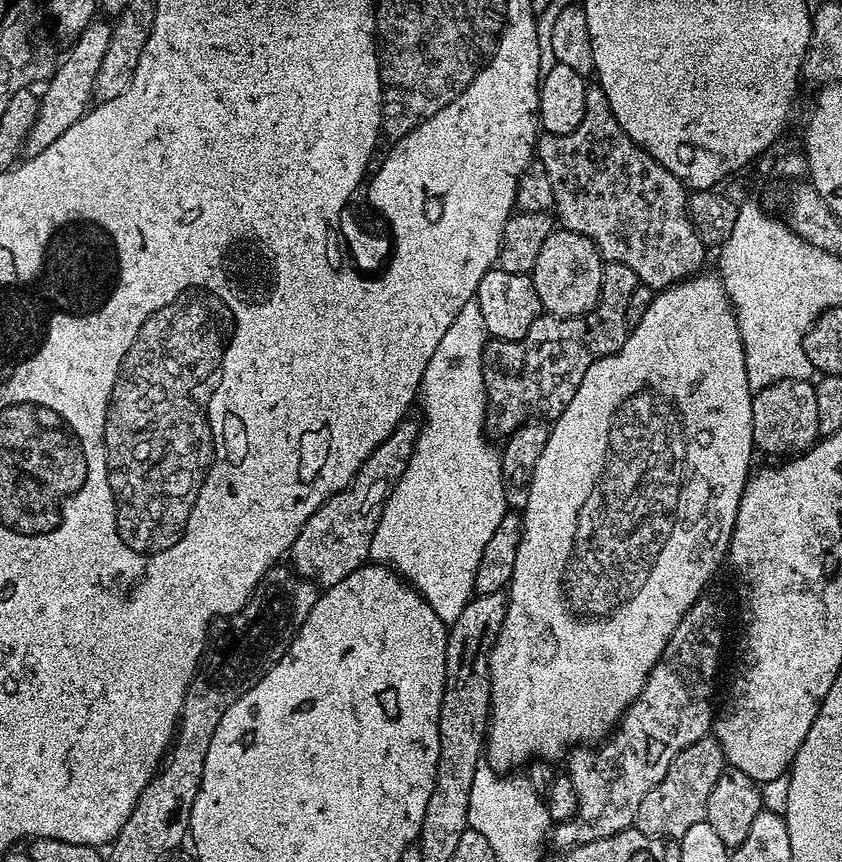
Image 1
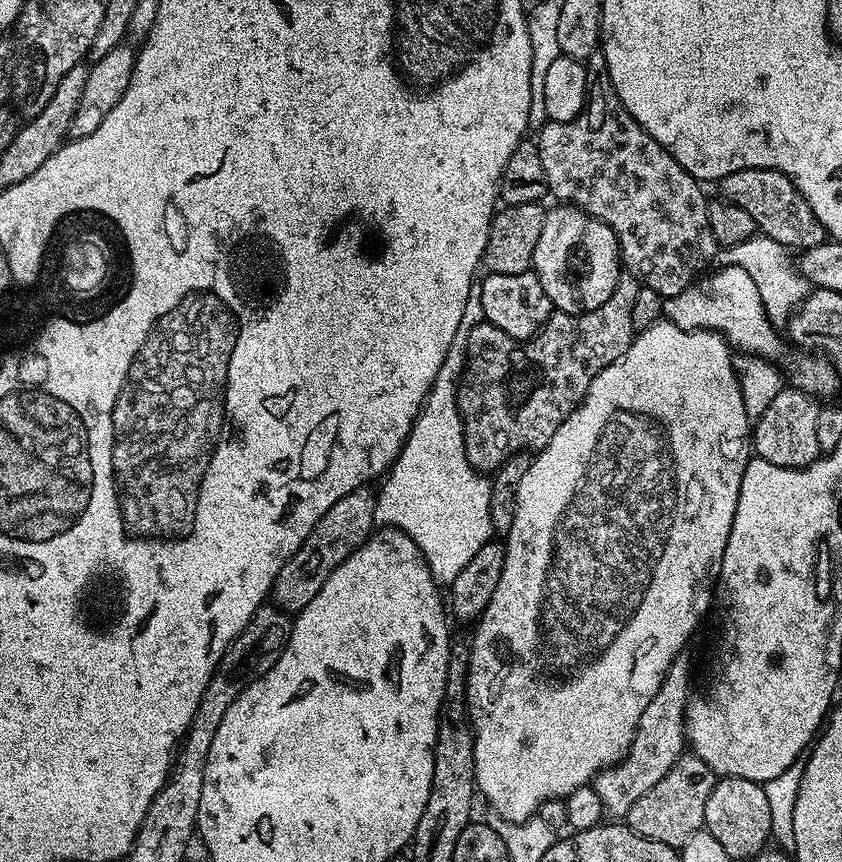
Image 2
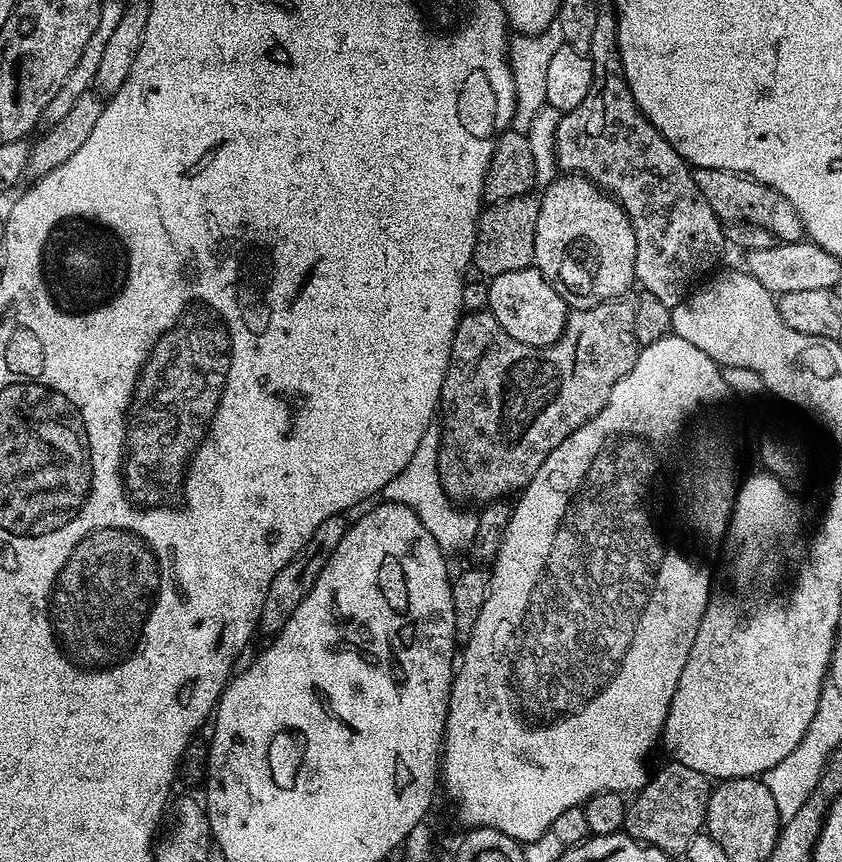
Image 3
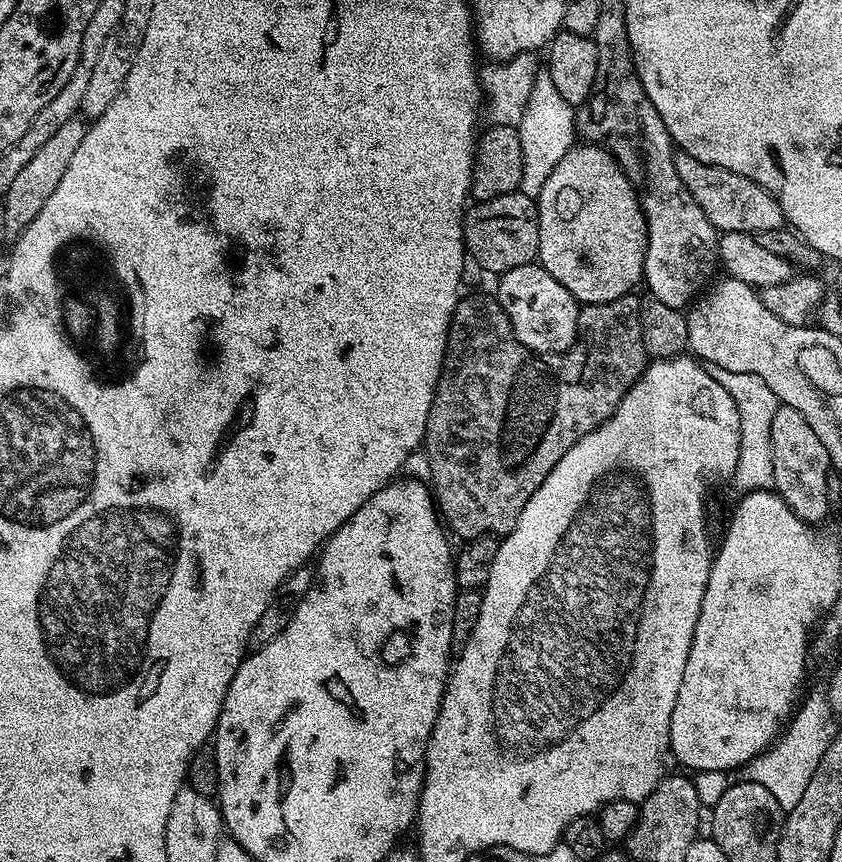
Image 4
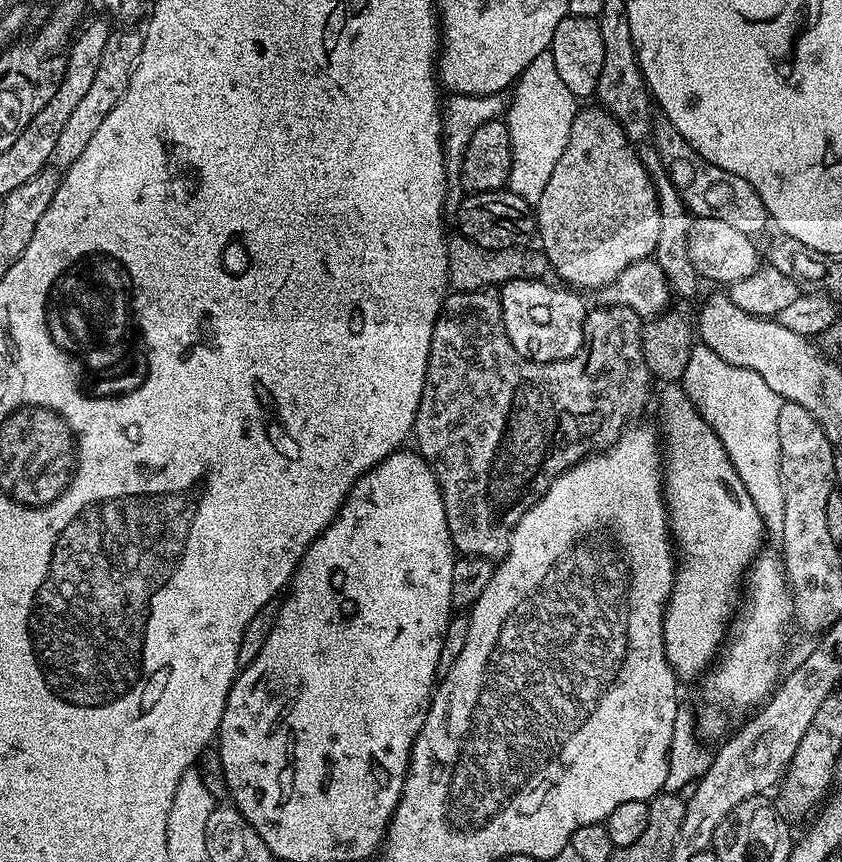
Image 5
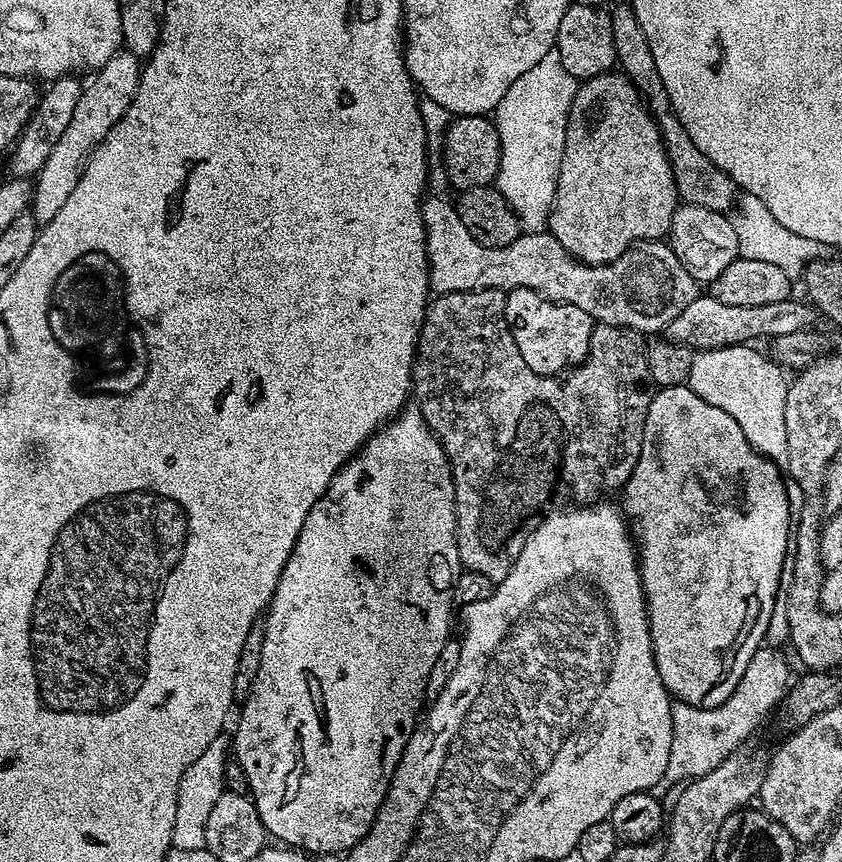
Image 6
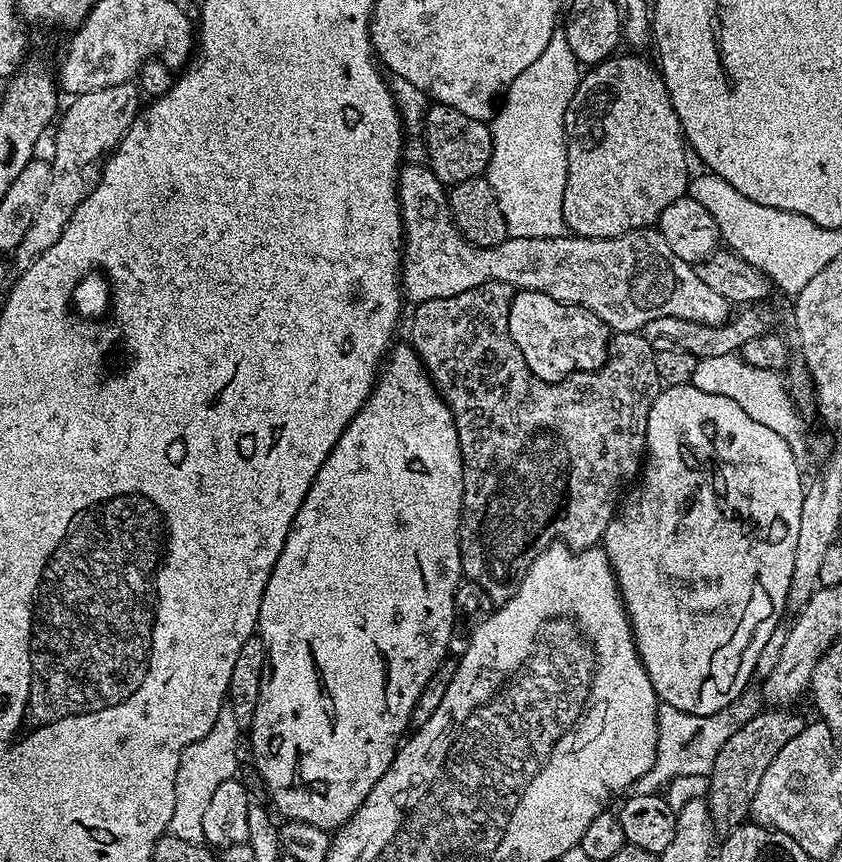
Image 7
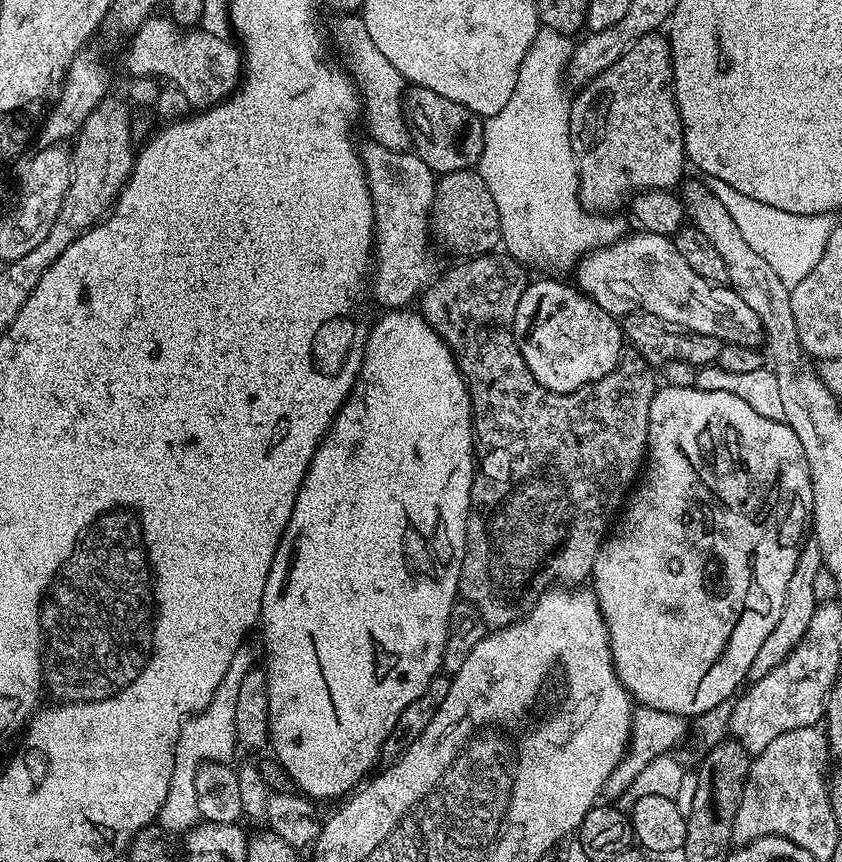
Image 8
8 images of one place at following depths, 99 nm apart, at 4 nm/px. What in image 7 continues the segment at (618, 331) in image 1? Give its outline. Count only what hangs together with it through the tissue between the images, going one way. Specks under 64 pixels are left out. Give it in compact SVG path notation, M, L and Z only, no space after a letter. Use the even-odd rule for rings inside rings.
M496 280L483 283L473 290L466 290L452 298L428 299L424 304L415 305L416 313L412 316L412 337L410 343L413 350L420 355L428 377L439 390L441 398L448 403L454 418L454 426L458 430L458 442L464 459L464 489L462 490L462 510L460 511L460 571L465 581L480 585L492 602L509 600L514 591L512 575L523 573L530 563L530 557L537 551L536 543L547 546L553 542L568 545L573 550L592 548L599 545L604 538L604 531L610 524L617 507L625 495L626 489L637 479L645 461L646 422L650 414L650 406L654 406L656 396L662 391L662 383L655 365L656 352L650 341L640 332L612 332L608 342L608 357L600 368L593 372L571 372L566 382L548 384L538 378L526 366L526 358L522 358L522 350L510 335L509 314L512 299L516 290L508 283Z

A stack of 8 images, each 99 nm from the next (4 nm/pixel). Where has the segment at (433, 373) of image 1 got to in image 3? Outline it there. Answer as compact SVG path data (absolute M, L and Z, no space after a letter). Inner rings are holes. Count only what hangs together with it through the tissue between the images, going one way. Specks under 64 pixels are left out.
M429 430L418 442L418 450L414 450L414 458L390 482L386 482L382 496L385 501L393 504L404 504L410 510L418 514L422 526L430 532L434 542L445 554L471 549L474 542L474 530L476 529L476 516L473 513L463 512L463 507L457 506L452 497L447 496L438 474L436 459L440 453L440 432Z

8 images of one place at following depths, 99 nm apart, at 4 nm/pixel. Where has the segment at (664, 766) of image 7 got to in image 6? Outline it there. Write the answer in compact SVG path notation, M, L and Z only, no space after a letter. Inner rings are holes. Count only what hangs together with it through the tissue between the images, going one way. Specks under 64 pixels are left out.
M761 646L750 658L734 692L717 708L699 708L676 700L672 706L670 762L666 762L666 774L658 778L656 785L650 789L652 795L664 798L677 786L710 774L710 770L717 768L731 752L753 739L751 736L755 734L756 727L772 711L775 713L781 707L789 687L787 658L776 648Z

